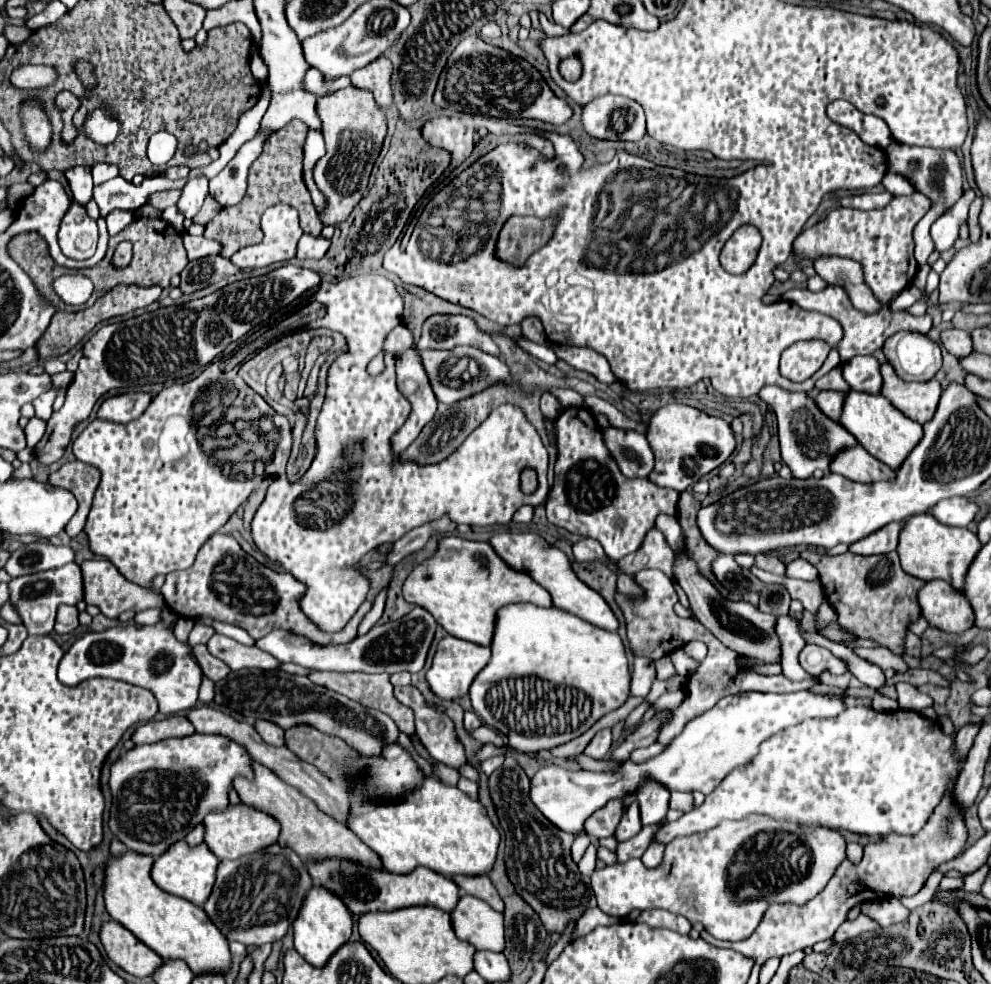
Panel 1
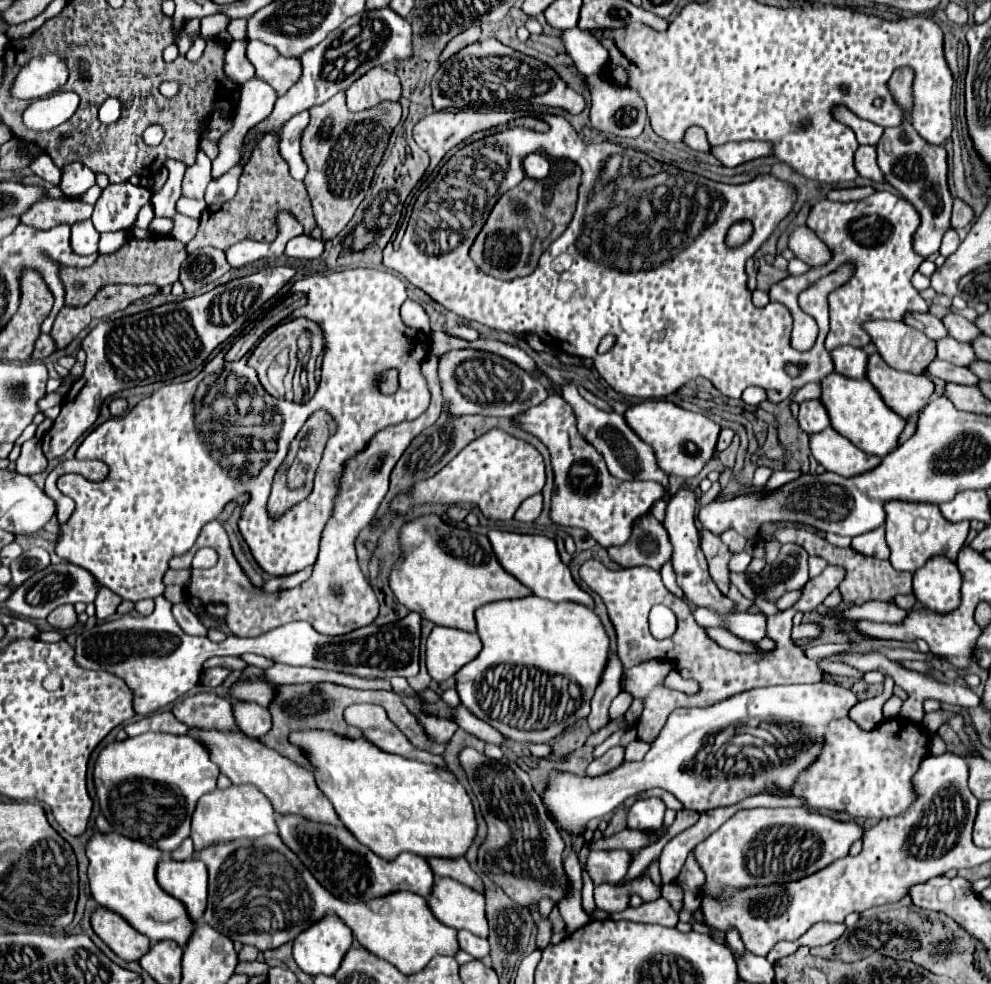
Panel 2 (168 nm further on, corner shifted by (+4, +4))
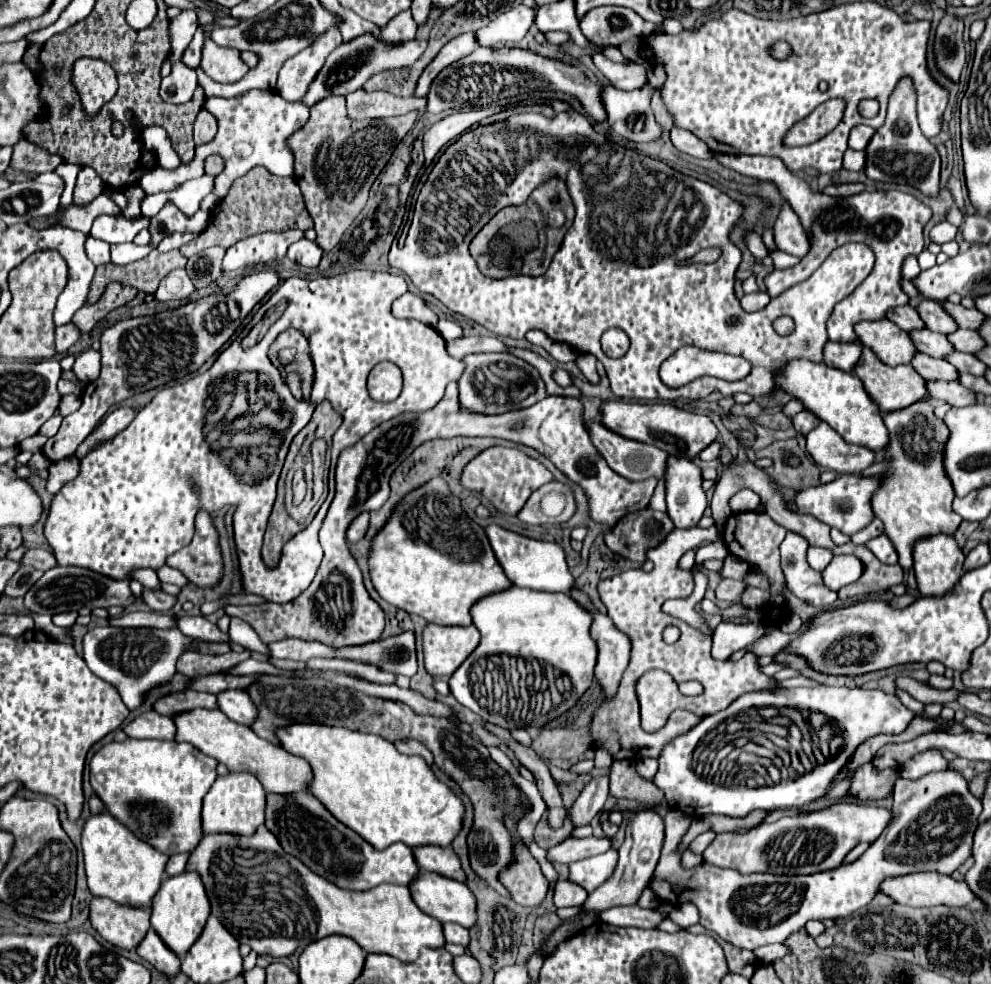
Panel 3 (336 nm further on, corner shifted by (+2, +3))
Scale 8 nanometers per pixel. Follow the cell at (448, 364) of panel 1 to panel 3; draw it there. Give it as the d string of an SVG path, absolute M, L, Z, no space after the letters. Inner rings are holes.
M512 353L466 355L462 363L464 363L464 375L460 375L458 379L458 391L460 391L458 397L460 407L464 407L466 411L476 411L482 415L500 415L516 409L526 409L546 397L540 373L526 361L514 357Z

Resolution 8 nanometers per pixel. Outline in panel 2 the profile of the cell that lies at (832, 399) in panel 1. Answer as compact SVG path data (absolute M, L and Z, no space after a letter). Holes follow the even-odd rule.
M808 400L800 404L800 414L798 414L798 424L806 434L816 434L830 426L826 408L822 406L820 400Z

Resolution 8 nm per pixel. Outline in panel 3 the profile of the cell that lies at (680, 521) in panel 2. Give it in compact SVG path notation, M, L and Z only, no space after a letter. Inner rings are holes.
M668 457L666 503L666 513L674 527L690 529L698 525L706 509L706 495L702 489L702 473L692 461Z

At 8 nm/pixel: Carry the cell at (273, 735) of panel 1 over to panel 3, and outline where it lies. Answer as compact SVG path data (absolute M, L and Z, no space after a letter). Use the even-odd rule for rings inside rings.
M222 691L218 695L220 711L224 711L230 719L236 723L242 723L250 727L256 721L256 705L252 703L252 697L246 691Z

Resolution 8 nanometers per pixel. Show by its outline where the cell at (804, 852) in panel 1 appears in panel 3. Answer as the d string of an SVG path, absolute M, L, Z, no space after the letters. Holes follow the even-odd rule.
M834 803L826 809L782 817L776 823L758 823L746 833L718 833L706 847L704 861L716 867L734 869L742 875L772 873L772 875L810 875L842 865L848 851L858 843L872 843L890 821L890 811L866 803Z

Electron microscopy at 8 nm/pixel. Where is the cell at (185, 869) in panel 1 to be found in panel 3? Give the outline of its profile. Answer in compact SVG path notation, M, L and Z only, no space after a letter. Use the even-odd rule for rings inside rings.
M184 871L180 875L166 877L162 881L162 887L158 889L158 893L152 899L150 923L158 931L158 935L164 939L164 943L172 947L172 951L178 953L178 957L184 957L190 945L202 933L208 915L210 915L210 903L208 903L204 885L200 883L200 875L196 875L194 871Z

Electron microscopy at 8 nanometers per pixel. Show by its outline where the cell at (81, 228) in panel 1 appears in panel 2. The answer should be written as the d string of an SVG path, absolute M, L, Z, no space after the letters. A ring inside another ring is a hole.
M80 222L78 226L72 226L72 250L76 254L88 256L98 252L98 240L100 234L94 230L92 222Z

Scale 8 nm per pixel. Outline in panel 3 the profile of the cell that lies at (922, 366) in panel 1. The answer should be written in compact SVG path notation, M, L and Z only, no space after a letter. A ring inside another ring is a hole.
M890 319L860 321L854 331L858 341L870 347L886 365L908 365L918 353L910 333L896 327Z

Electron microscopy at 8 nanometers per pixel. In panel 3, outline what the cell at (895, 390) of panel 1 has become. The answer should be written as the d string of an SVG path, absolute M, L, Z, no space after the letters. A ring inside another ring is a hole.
M868 347L862 349L862 357L854 367L854 373L860 377L860 381L864 383L868 395L878 403L882 413L892 413L892 411L900 411L902 407L910 407L912 403L918 403L920 399L928 397L928 389L926 389L926 381L916 373L916 369L912 365L898 365L898 367L890 367L886 363L882 363L876 353Z

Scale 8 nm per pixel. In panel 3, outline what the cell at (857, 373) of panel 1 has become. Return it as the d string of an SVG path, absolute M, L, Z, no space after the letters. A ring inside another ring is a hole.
M828 341L824 347L824 363L828 367L836 367L842 371L852 371L862 355L860 343L832 343Z

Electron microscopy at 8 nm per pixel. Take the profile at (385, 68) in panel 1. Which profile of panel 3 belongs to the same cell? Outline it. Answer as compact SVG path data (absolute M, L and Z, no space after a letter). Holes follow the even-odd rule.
M358 89L346 97L348 115L352 119L376 119L376 117L396 117L408 111L424 111L426 101L418 97L400 97L388 91L370 91Z

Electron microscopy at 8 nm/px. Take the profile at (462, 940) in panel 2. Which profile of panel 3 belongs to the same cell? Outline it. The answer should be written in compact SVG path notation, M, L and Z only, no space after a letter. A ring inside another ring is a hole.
M444 923L444 937L448 943L456 943L456 945L462 945L462 947L468 947L468 939L470 939L470 933L468 929L456 925L456 923Z

